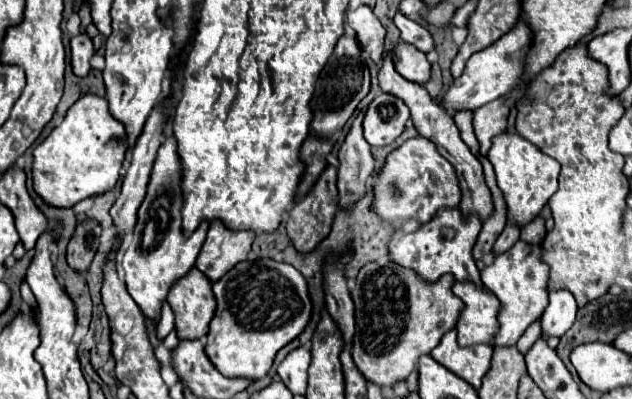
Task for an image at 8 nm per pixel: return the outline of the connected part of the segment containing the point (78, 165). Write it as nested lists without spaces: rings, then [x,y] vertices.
[[[87,94],[67,110],[63,122],[33,150],[33,186],[51,206],[75,206],[83,198],[105,194],[119,182],[125,152],[127,132],[111,116],[107,98]]]

